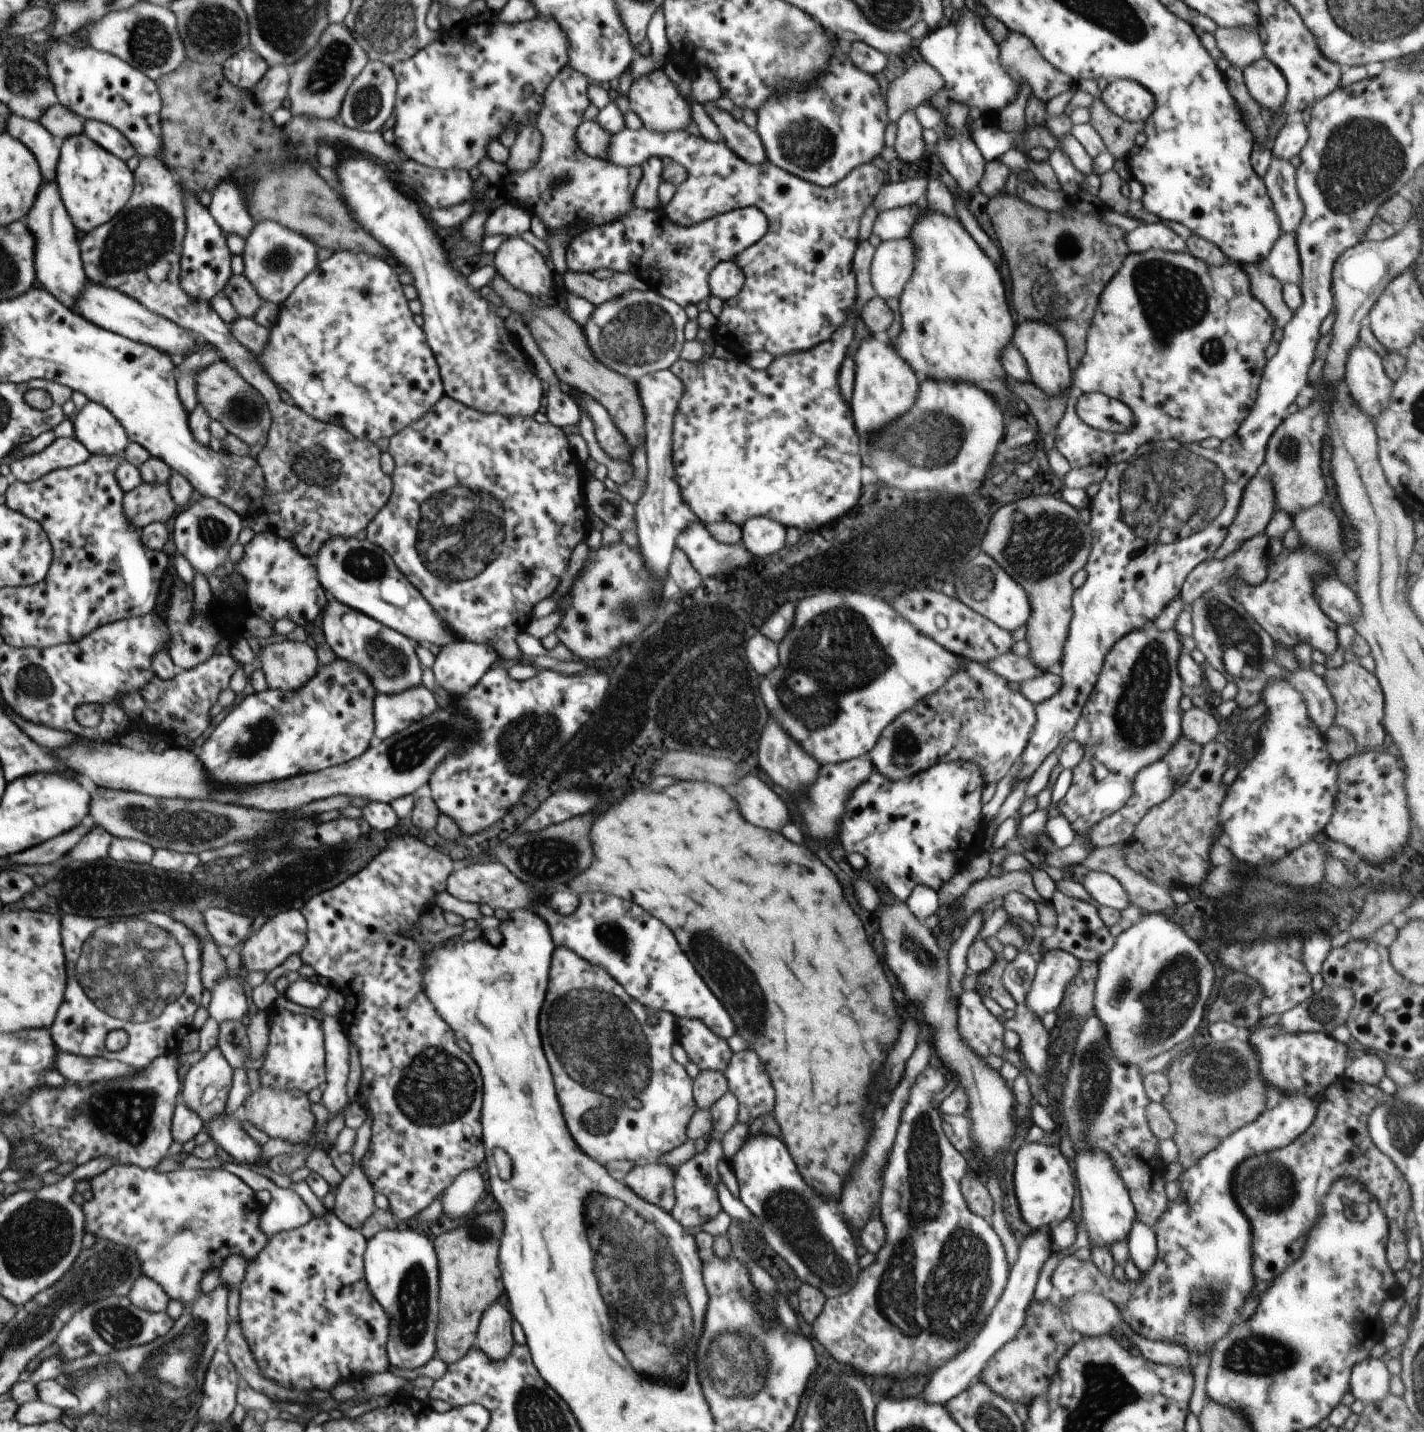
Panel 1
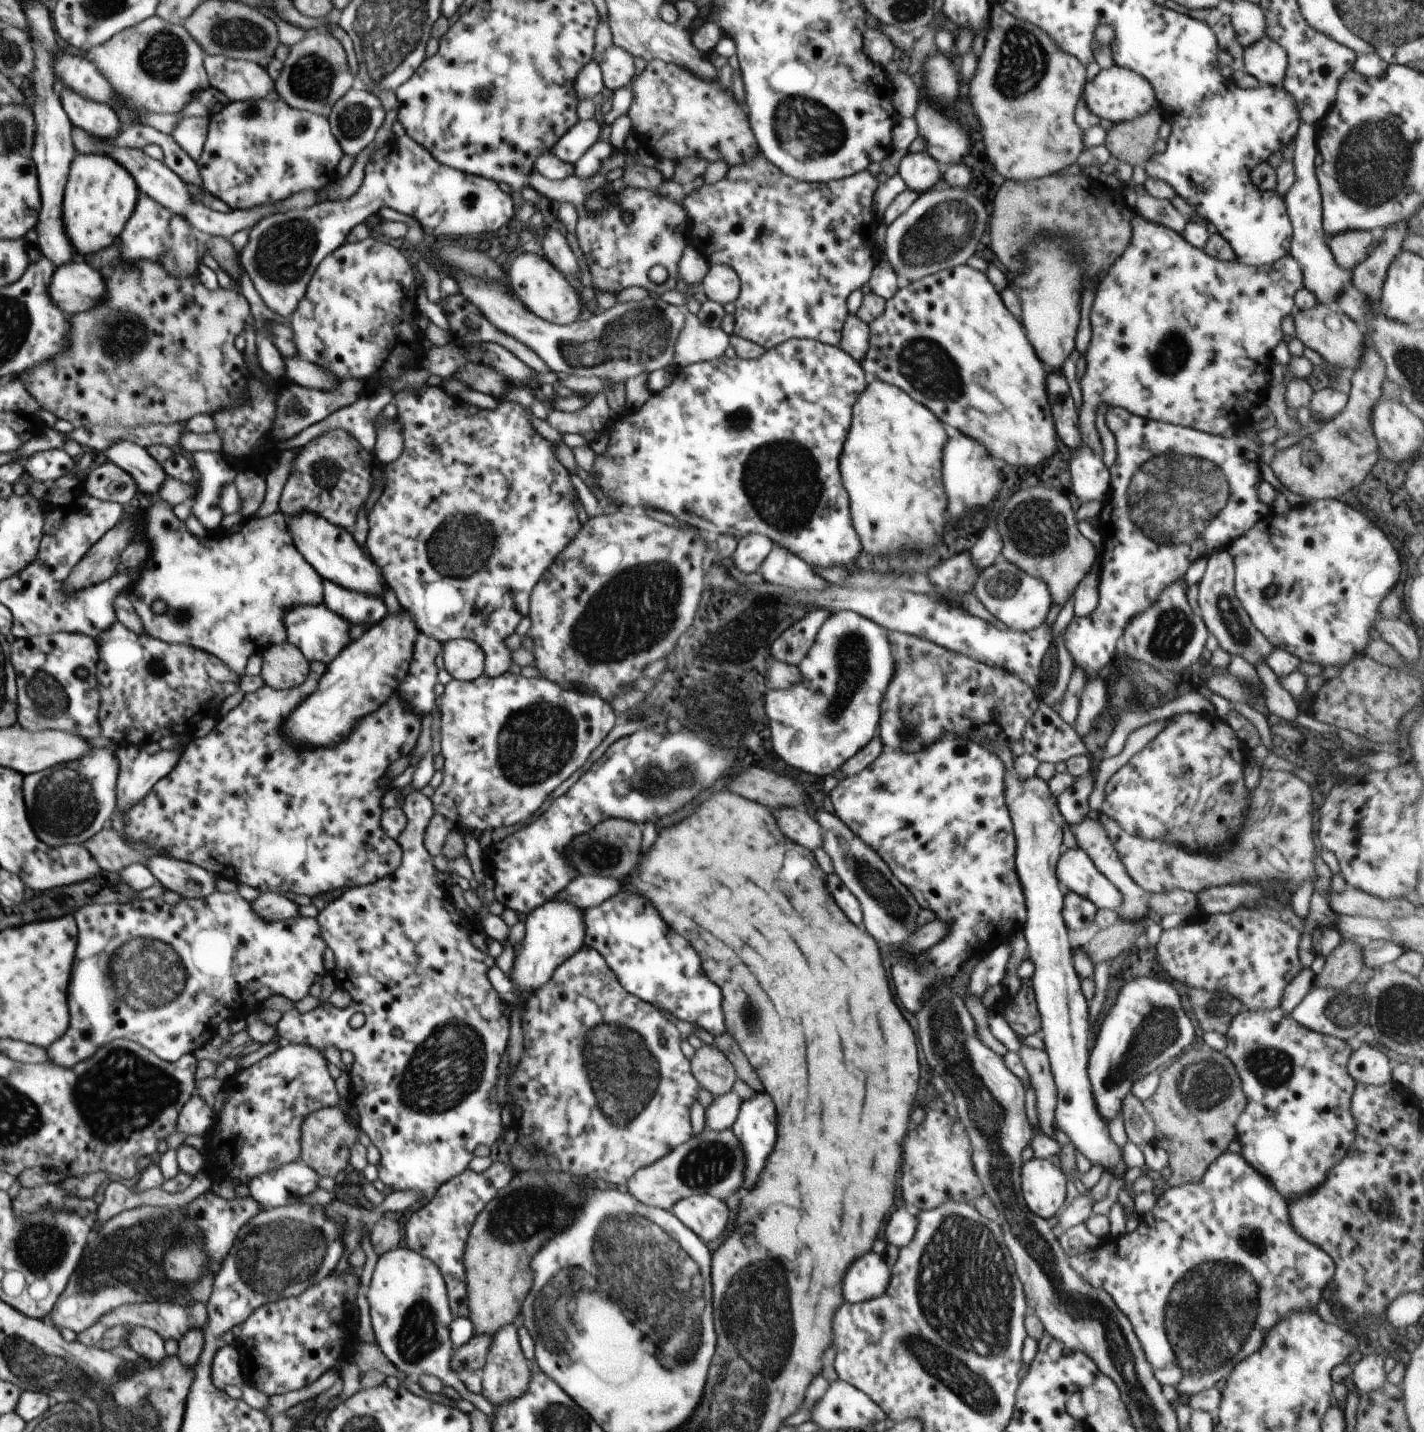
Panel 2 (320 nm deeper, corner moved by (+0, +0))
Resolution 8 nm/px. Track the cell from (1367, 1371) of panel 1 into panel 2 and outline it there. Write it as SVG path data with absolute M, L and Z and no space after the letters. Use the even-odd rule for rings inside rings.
M1379 1354L1364 1355L1362 1359L1352 1366L1352 1379L1360 1395L1370 1394L1387 1381L1384 1371L1385 1357Z

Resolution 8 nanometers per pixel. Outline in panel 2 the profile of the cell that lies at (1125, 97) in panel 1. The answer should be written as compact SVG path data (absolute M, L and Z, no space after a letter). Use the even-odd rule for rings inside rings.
M1116 64L1100 69L1099 73L1084 85L1081 98L1092 114L1101 119L1106 118L1114 125L1134 120L1157 105L1155 90L1150 82L1134 70Z

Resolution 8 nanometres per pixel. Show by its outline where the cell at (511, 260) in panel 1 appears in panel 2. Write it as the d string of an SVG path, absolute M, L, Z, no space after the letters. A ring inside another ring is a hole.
M533 251L522 253L514 260L508 280L511 290L536 316L557 325L567 325L578 320L584 305L580 295L544 254L538 255Z

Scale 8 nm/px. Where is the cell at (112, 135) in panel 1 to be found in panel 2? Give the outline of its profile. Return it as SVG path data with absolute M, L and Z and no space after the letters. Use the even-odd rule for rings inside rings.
M70 87L62 89L60 100L74 127L83 128L102 139L117 136L121 121L110 105L79 95Z

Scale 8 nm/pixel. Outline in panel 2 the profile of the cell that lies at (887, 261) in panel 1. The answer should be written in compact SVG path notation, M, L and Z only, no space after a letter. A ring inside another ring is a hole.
M936 186L925 193L920 193L910 208L888 225L885 236L886 250L881 252L881 256L891 262L900 286L946 269L966 265L968 258L976 252L983 234L988 232L990 218L984 201L974 196L967 188Z

